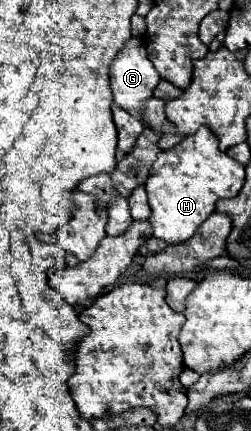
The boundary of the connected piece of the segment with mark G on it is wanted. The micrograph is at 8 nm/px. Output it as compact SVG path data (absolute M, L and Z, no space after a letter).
M138 37L126 41L110 65L110 85L114 101L128 113L142 115L142 105L152 97L160 75L154 69L144 43Z

